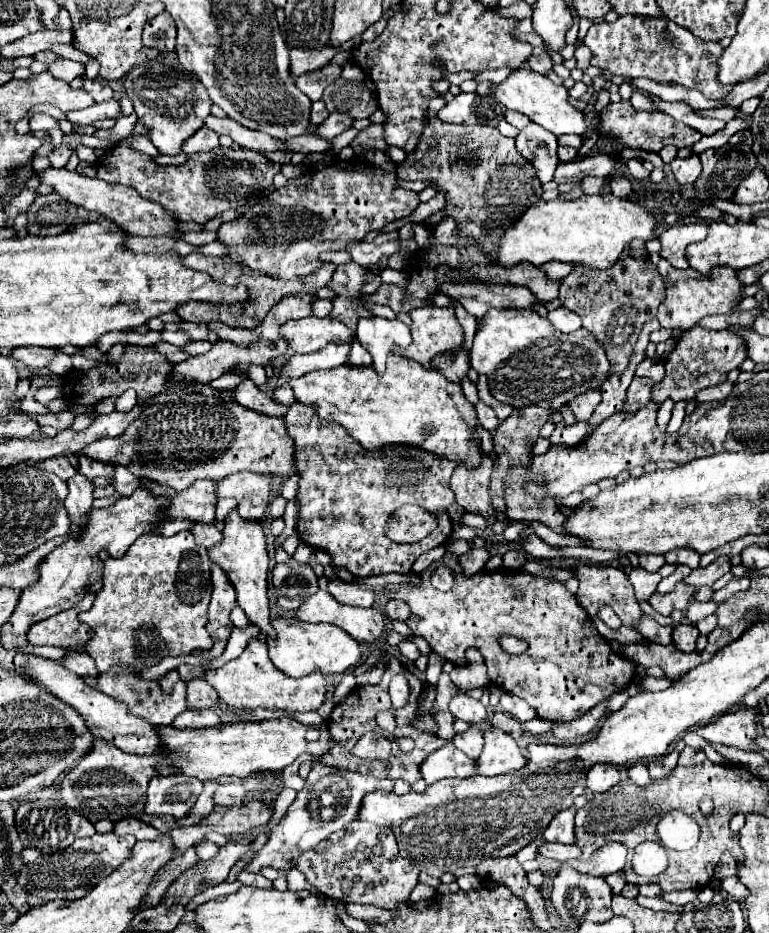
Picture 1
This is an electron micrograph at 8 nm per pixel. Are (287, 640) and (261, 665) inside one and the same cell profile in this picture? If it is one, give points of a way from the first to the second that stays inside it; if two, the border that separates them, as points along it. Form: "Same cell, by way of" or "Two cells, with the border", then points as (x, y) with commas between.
Two cells, with the border (267, 638), (268, 651), (272, 663), (287, 676), (300, 678), (310, 675), (310, 673), (320, 672), (328, 678)

